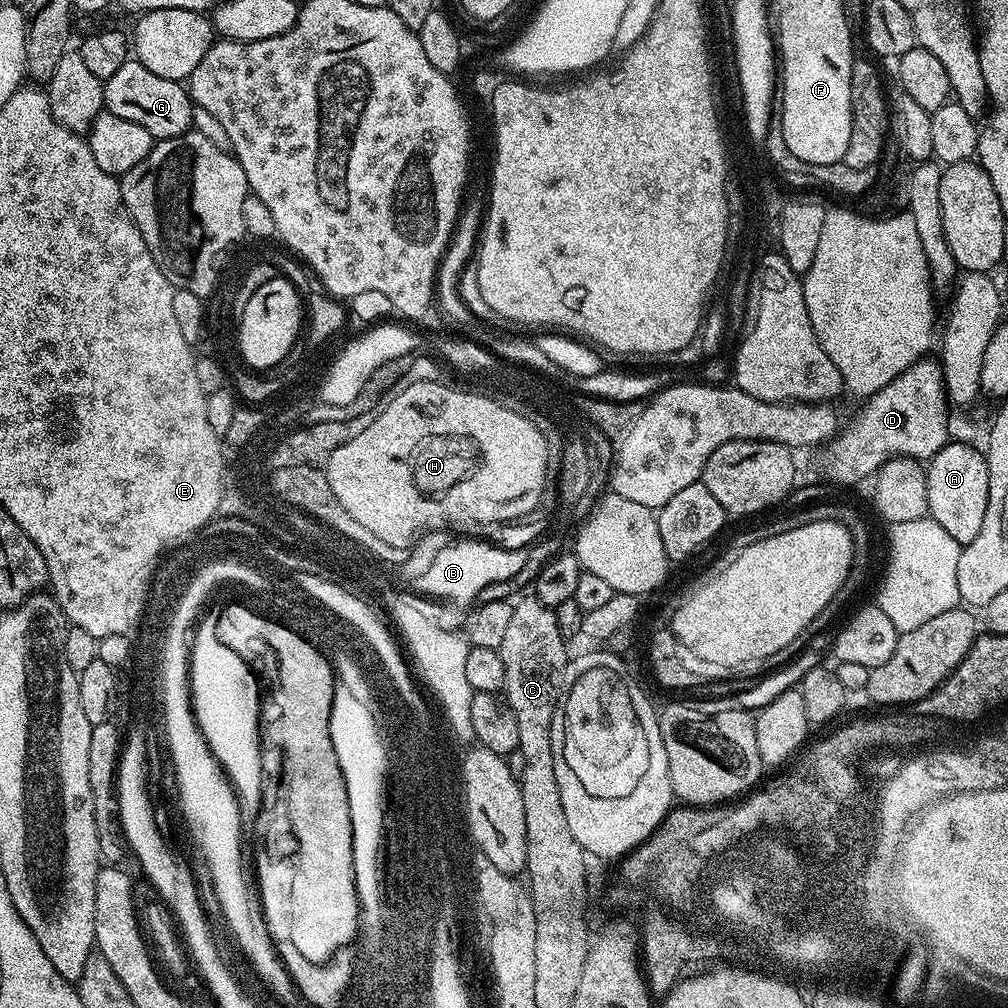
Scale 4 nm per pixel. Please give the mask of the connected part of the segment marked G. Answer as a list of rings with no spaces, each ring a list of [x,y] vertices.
[[[130,58],[110,78],[103,81],[104,105],[109,112],[118,114],[118,118],[127,118],[129,122],[138,122],[146,126],[156,140],[169,140],[189,131],[192,125],[193,102],[187,87],[179,80],[158,78],[151,70],[146,70],[139,60]]]

